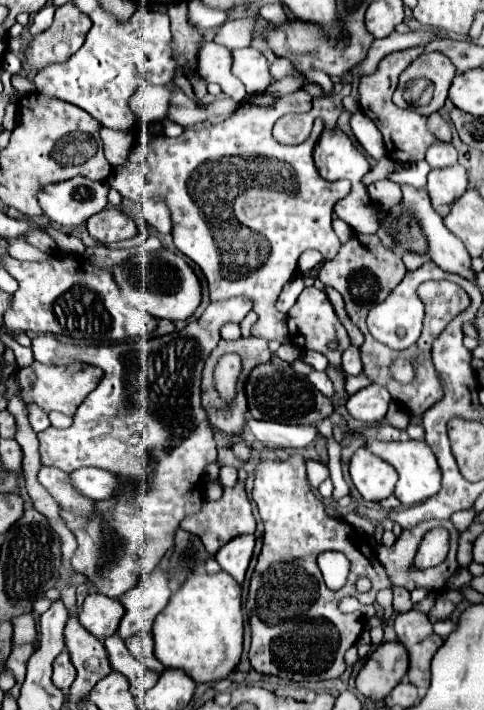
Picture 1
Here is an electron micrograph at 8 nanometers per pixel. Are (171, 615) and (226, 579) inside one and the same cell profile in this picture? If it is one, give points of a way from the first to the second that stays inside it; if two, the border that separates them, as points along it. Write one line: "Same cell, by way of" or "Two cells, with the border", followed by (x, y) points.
Same cell, by way of (188, 614)

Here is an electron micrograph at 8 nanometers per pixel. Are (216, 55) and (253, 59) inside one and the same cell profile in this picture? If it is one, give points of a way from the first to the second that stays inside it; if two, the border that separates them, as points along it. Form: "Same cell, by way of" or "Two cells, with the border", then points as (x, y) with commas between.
Two cells, with the border (231, 51), (233, 60), (231, 69), (233, 70), (234, 76), (236, 76), (238, 80), (241, 80), (242, 84), (246, 87), (247, 93)

